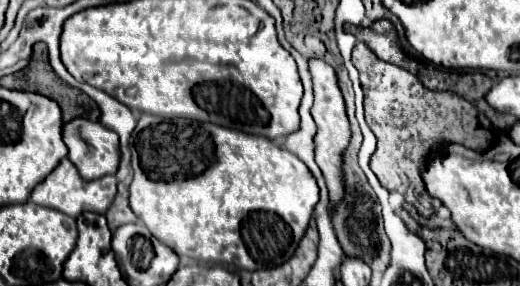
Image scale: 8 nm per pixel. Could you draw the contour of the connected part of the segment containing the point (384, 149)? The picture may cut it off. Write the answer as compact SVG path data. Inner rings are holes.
M356 43L352 51L352 63L360 71L360 83L364 89L364 115L366 123L378 139L378 149L370 159L370 167L382 187L398 191L408 203L412 203L420 215L430 217L442 205L428 195L420 171L426 155L442 143L460 143L464 147L486 149L486 135L480 131L476 107L456 95L454 91L430 91L416 75L378 59L364 43Z

